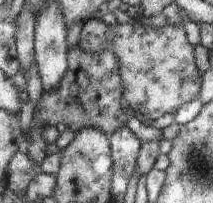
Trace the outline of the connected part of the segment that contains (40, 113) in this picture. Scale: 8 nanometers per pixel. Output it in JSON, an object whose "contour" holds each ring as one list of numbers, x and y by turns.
{"contour":[[73,47,69,53,70,69,54,90,45,90,36,105,32,124,29,128,26,154,37,168,41,165,47,154,47,146,43,140,43,127,65,123,66,127,78,132,82,127,95,126,108,137,116,129,126,125,126,116,129,110,121,107,120,99,123,97,122,79,120,78,120,63,114,51,107,48,102,52,90,52]]}

